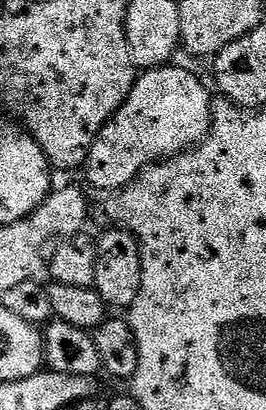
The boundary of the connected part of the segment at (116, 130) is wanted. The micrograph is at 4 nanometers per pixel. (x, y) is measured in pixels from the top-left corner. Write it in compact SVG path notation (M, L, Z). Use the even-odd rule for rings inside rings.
M176 64L158 66L155 70L140 73L135 79L135 86L123 101L123 107L105 124L105 128L97 136L93 148L87 157L85 173L87 182L95 190L111 190L118 192L135 181L148 166L175 155L198 147L211 130L213 101L207 86L191 70L182 70Z

